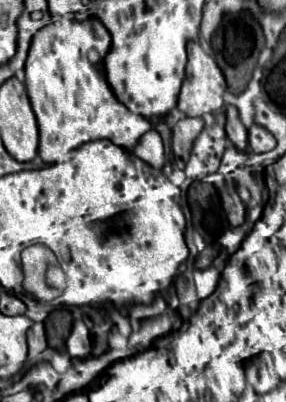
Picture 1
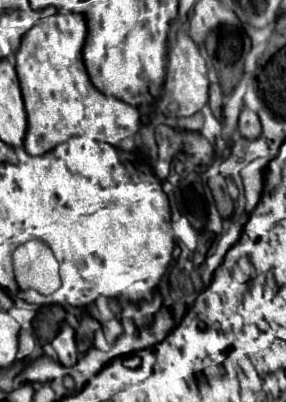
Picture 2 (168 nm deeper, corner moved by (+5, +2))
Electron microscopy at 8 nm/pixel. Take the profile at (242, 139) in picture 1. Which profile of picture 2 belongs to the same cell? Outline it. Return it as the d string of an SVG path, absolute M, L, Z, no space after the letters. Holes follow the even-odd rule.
M213 82L211 88L209 88L209 106L211 106L211 110L213 110L213 114L215 114L217 120L223 120L223 118L221 118L221 116L223 116L223 114L221 114L221 102L223 102L221 88L219 88L217 82Z

